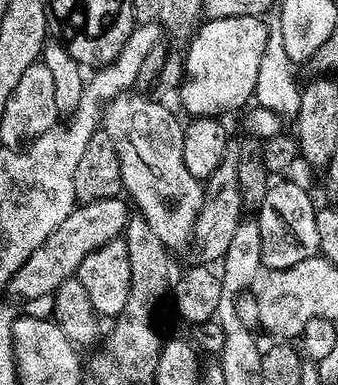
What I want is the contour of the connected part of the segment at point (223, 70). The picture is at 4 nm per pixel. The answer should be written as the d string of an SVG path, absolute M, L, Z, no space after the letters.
M261 16L206 19L188 41L189 49L183 52L179 93L188 115L221 118L224 112L244 109L254 99L259 62L267 47L267 38L268 26Z

